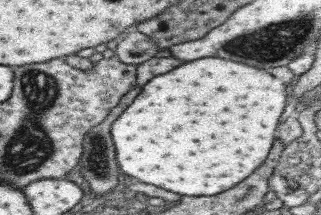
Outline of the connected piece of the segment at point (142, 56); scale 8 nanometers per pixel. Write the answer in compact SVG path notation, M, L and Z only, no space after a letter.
M130 32L125 37L117 41L113 49L114 55L124 64L137 65L147 59L155 57L155 53L160 50L157 44L139 32Z

